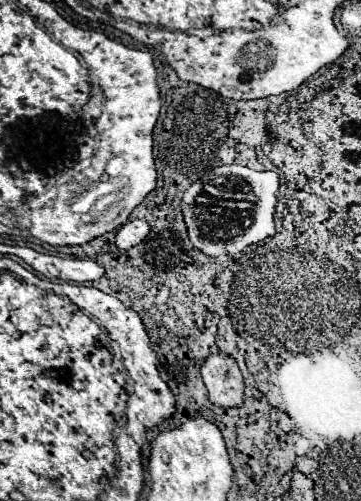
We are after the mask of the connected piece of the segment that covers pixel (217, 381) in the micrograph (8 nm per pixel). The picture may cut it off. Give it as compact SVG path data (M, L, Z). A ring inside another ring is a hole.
M213 354L207 358L205 366L201 366L201 376L203 376L203 384L207 386L207 394L211 404L221 406L221 408L239 408L243 404L243 378L239 372L237 362L227 356L227 354Z

